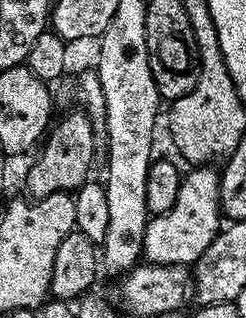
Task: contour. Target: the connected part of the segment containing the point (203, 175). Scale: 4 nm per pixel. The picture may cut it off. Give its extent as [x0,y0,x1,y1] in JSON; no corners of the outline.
[143,165,221,267]

